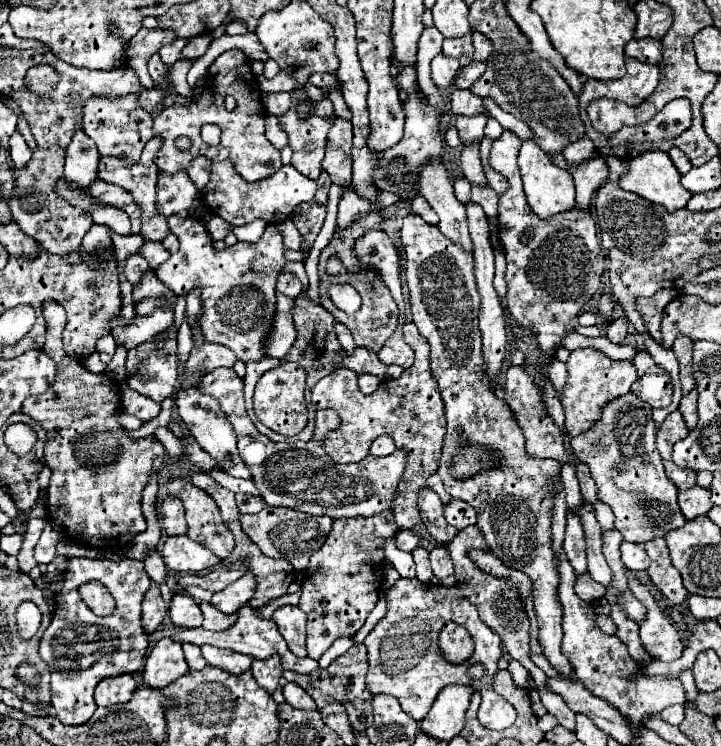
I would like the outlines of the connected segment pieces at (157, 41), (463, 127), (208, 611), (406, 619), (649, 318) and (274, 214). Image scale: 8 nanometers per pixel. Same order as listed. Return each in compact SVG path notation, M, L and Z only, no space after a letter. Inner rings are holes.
M140 28L138 34L134 34L134 38L130 38L128 48L126 48L126 64L130 68L134 68L134 72L140 76L142 86L146 86L146 88L156 86L156 82L150 78L150 74L146 70L148 58L152 54L156 54L160 50L160 46L164 46L172 40L174 40L174 32L168 32L162 28L154 28L154 30Z
M478 112L478 114L472 114L472 116L458 114L456 116L456 128L458 128L458 134L462 138L462 144L482 140L486 120L488 120L488 116L484 112Z
M200 602L200 610L204 614L204 628L206 630L226 630L236 622L236 614L222 614L210 602Z
M400 578L388 592L388 612L386 616L372 628L372 632L364 640L368 648L368 662L370 670L366 676L368 690L372 694L390 694L394 696L406 714L410 714L414 720L422 720L436 694L446 684L470 684L474 690L480 692L482 704L480 710L480 724L492 730L504 730L514 724L516 712L514 708L494 692L490 682L494 680L494 674L498 672L498 660L502 658L502 642L498 634L494 634L490 628L482 624L478 618L476 606L470 604L458 586L442 586L442 584L422 584L416 578ZM446 622L456 622L460 626L466 626L468 632L474 638L474 652L468 662L452 664L448 662L438 646L440 630ZM470 664L484 664L486 676L478 682L468 680L468 666Z
M658 290L658 294L654 294L652 298L638 298L638 302L636 302L638 312L642 314L642 318L646 322L646 330L658 342L660 342L662 310L674 296L676 296L676 290Z
M226 160L212 164L210 180L200 196L208 212L224 218L232 226L242 226L252 222L254 218L262 218L268 224L284 222L300 202L310 202L314 194L316 194L316 182L306 178L304 174L298 174L294 166L282 166L270 178L262 178L258 182L246 182L240 174L236 174L232 162Z

